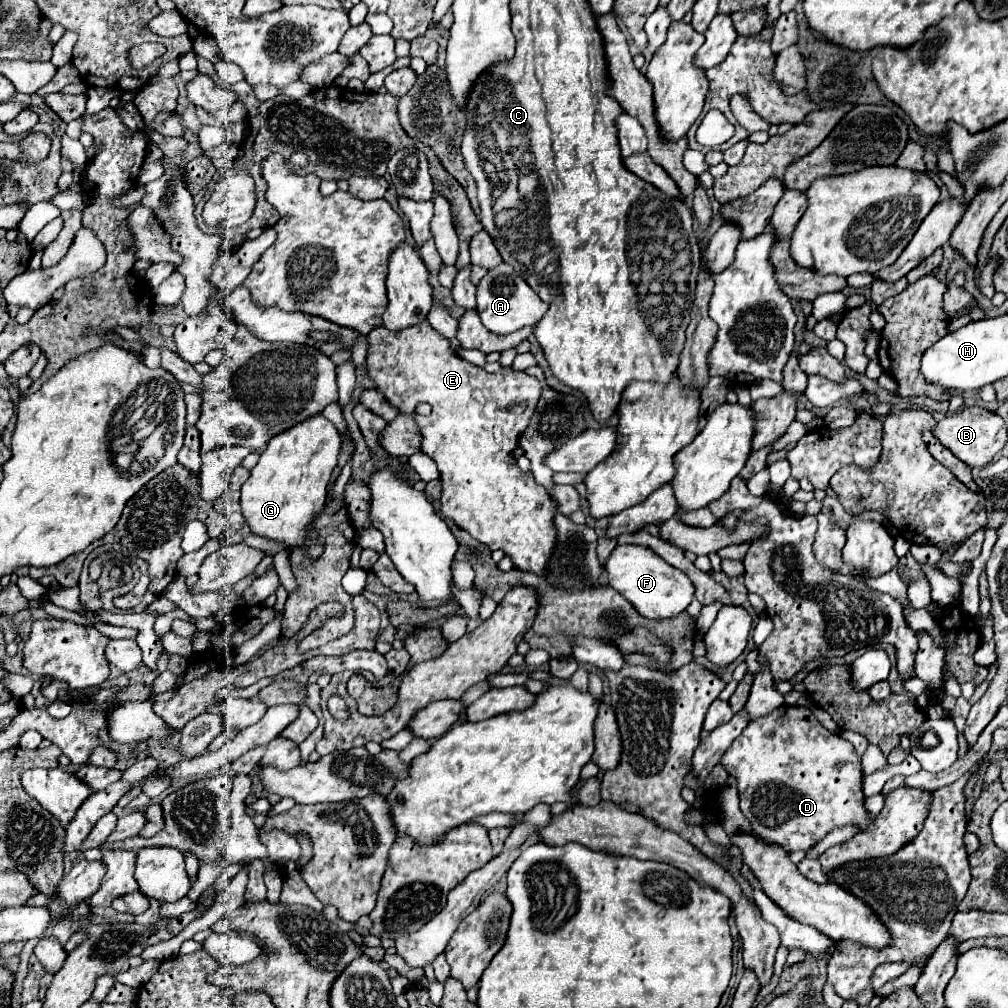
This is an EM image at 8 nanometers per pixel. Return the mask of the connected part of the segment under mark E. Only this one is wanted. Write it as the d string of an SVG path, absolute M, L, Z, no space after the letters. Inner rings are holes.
M427 320L397 332L385 328L383 324L373 328L373 332L367 334L367 372L375 382L377 392L381 392L401 414L411 416L417 422L423 438L421 452L431 456L441 472L441 514L467 530L479 542L489 544L491 550L501 548L507 556L513 558L517 568L543 574L555 546L555 504L547 490L541 488L541 484L537 484L531 474L525 474L517 466L513 456L517 440L523 428L527 428L539 400L539 380L515 368L501 368L497 374L489 374L483 368L473 366L471 362L457 356L449 340L441 336ZM419 402L429 402L433 406L429 416L415 412Z

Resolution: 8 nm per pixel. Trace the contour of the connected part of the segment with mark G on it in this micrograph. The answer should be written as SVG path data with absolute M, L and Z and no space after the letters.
M323 414L311 416L301 424L273 436L259 464L251 470L249 480L241 488L241 508L245 522L255 534L283 542L285 546L305 546L313 560L323 552L317 540L305 540L313 514L325 504L327 484L337 466L341 450L339 430Z

